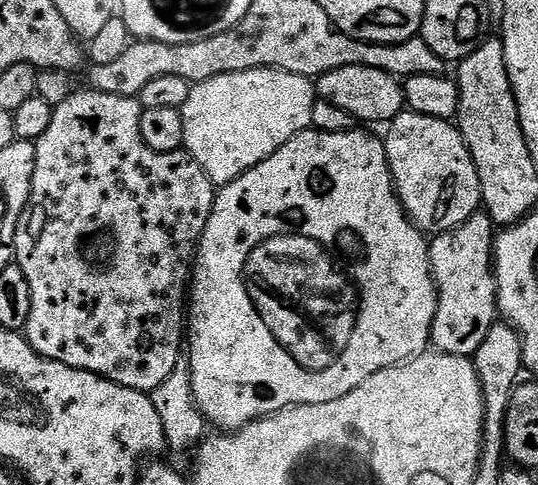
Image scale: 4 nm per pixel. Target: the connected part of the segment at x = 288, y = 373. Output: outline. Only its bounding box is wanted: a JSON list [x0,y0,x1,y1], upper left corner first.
[188,128,438,432]

